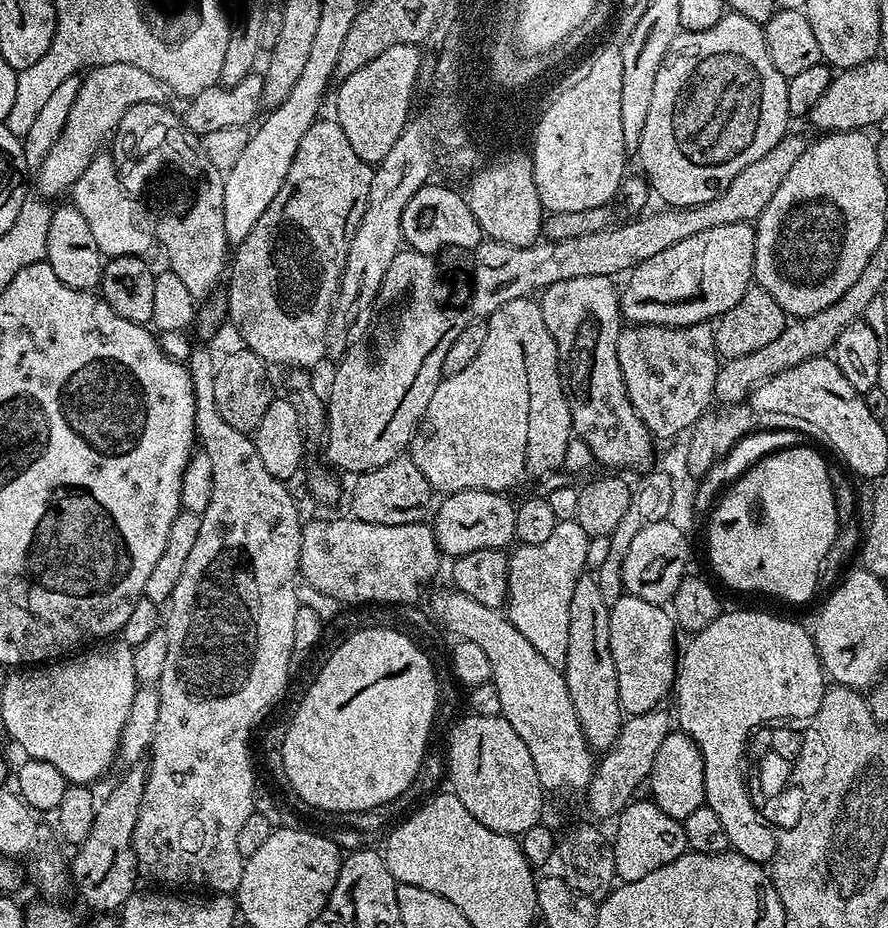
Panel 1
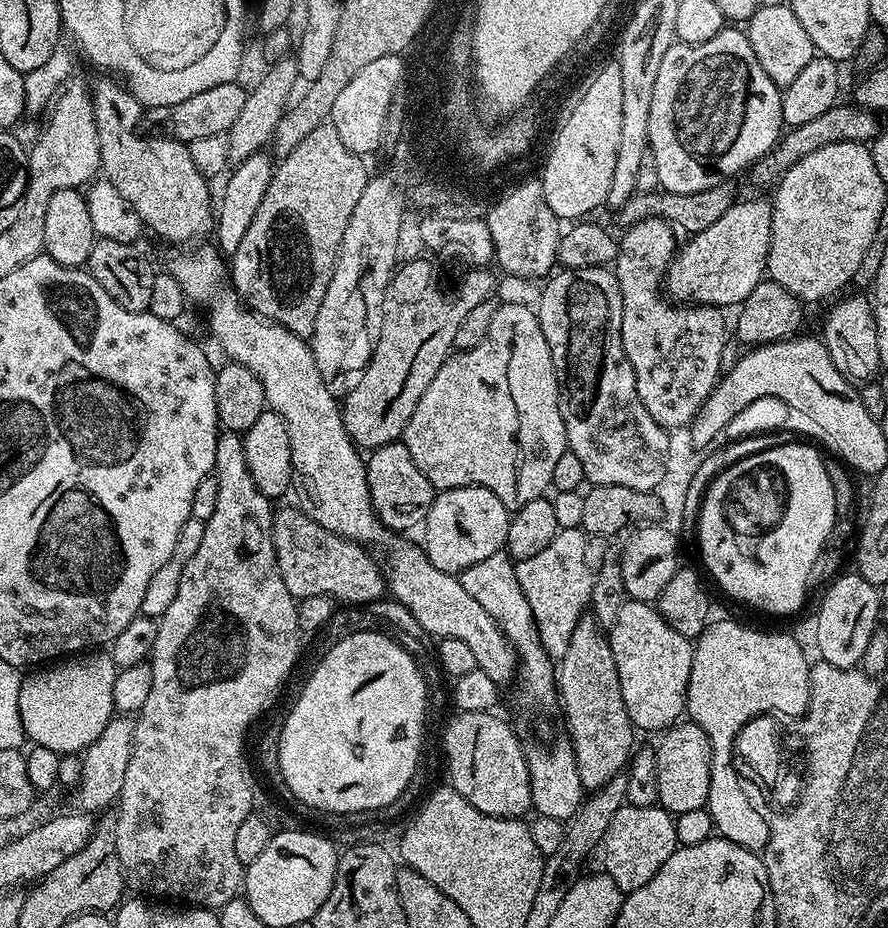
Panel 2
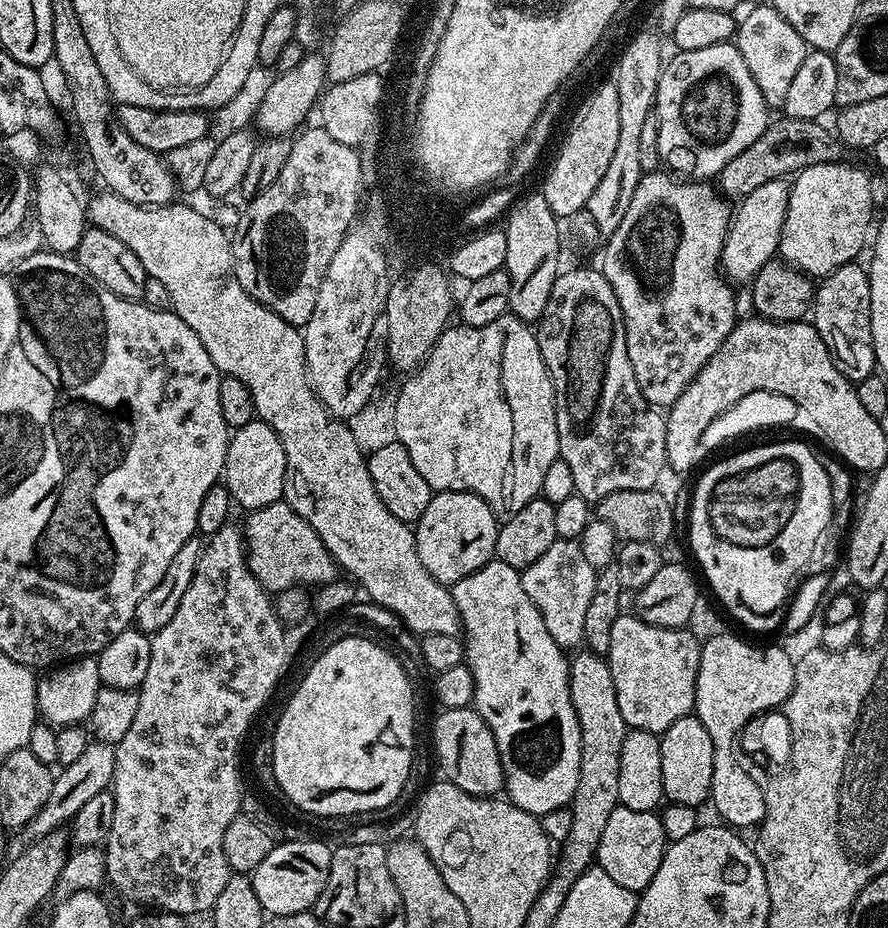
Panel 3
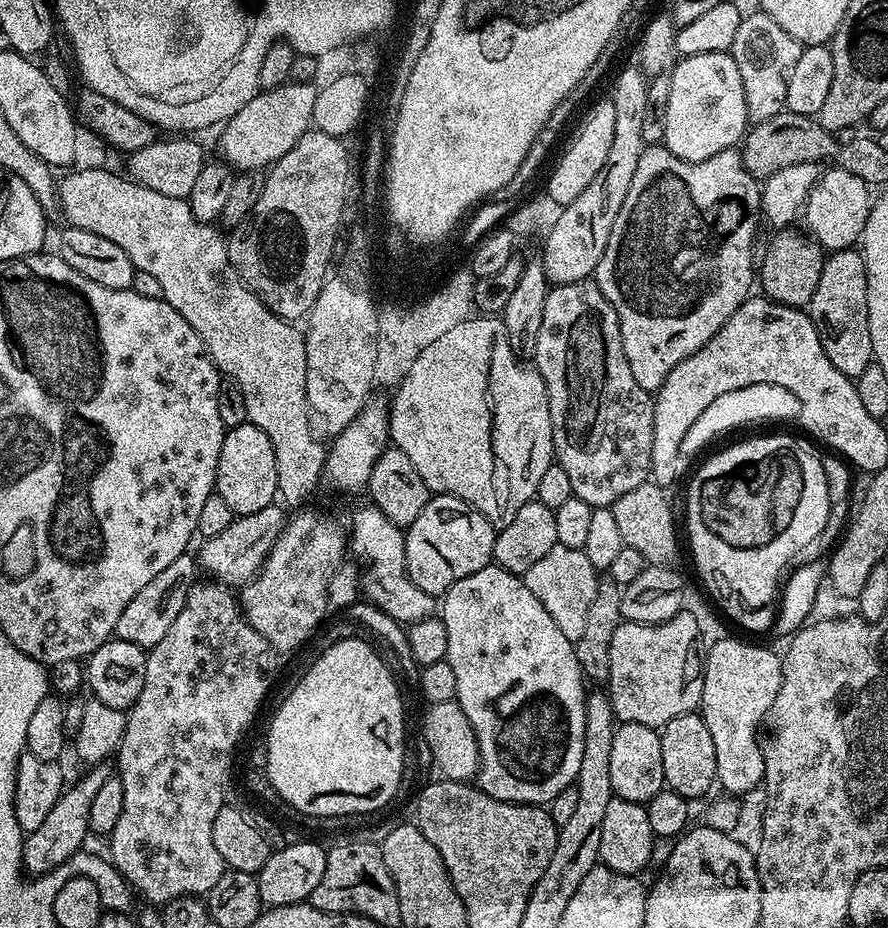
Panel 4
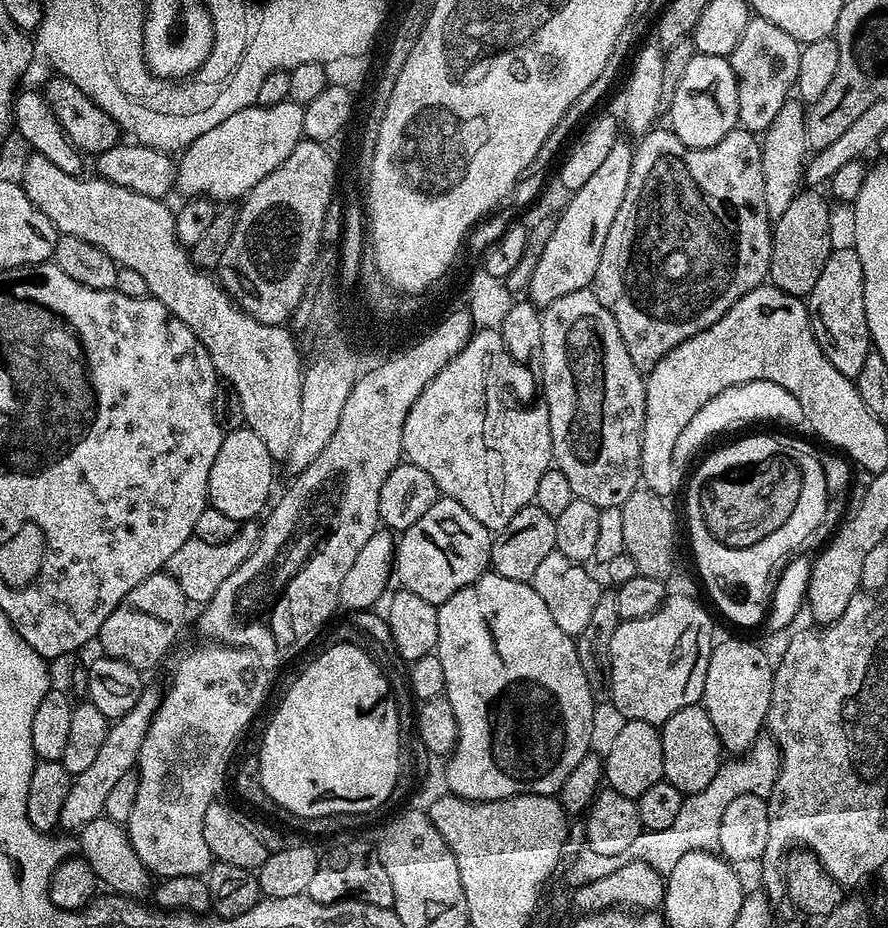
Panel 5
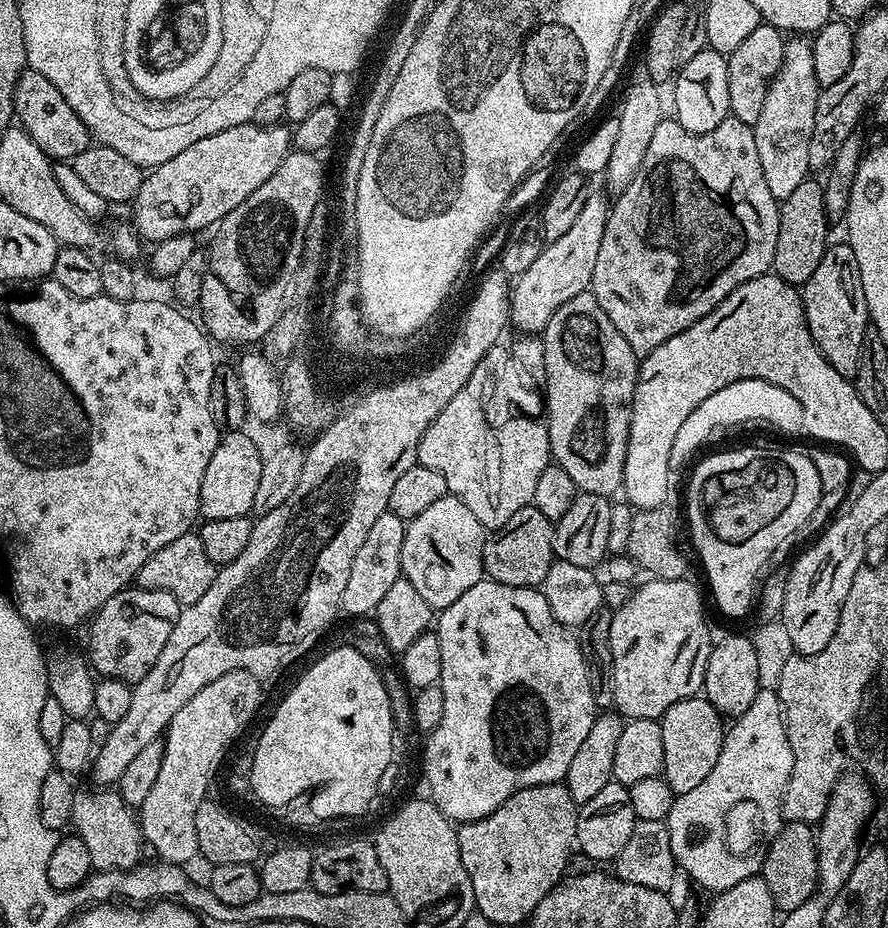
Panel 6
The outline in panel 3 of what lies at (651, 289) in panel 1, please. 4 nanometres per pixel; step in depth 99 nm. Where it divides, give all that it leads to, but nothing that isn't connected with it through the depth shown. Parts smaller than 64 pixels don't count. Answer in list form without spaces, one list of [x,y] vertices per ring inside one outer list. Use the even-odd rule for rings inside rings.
[[[783,179],[771,180],[765,182],[762,186],[758,186],[758,190],[750,190],[750,194],[737,203],[740,204],[737,208],[735,205],[730,216],[728,233],[724,239],[724,249],[720,255],[720,267],[723,275],[729,281],[752,281],[758,274],[758,270],[762,270],[762,266],[766,266],[766,262],[770,262],[779,253],[780,235],[786,218],[786,206],[788,205],[788,190],[789,185]]]

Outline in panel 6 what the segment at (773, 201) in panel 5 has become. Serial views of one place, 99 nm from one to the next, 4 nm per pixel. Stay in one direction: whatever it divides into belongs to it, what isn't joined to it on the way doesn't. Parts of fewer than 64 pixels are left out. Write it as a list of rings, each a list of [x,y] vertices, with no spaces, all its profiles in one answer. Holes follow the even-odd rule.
[[[804,38],[789,39],[784,45],[782,66],[766,94],[766,106],[762,106],[762,115],[759,116],[758,122],[752,125],[754,143],[758,146],[758,158],[762,161],[762,175],[766,177],[766,187],[770,189],[770,194],[774,194],[777,202],[790,198],[791,192],[796,187],[802,186],[804,180],[809,179],[810,133],[814,130],[814,110],[818,110],[821,91],[818,78],[814,74],[811,43]]]

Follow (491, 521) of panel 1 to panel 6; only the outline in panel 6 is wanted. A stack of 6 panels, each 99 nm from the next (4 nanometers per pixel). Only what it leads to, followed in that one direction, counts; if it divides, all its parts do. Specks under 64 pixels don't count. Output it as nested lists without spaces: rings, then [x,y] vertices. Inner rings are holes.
[[[451,494],[443,496],[438,502],[434,502],[434,506],[429,506],[423,514],[418,514],[418,518],[407,521],[406,538],[402,542],[402,576],[403,579],[410,582],[410,586],[414,586],[414,590],[418,590],[418,594],[422,594],[422,598],[426,598],[428,605],[434,610],[443,610],[446,606],[450,606],[450,602],[454,602],[460,595],[466,594],[466,590],[470,590],[470,586],[474,586],[478,581],[485,579],[484,575],[484,542],[486,539],[486,529],[480,525],[478,518],[474,518],[474,514],[470,514],[470,509],[464,505],[457,496]]]

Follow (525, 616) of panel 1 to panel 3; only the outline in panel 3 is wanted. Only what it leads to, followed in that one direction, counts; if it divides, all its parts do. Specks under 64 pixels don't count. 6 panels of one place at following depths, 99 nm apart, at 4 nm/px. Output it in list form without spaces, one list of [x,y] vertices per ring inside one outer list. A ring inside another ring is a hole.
[[[559,538],[552,543],[550,550],[546,550],[546,554],[542,554],[542,558],[538,558],[538,562],[530,562],[530,566],[521,571],[522,590],[526,590],[530,602],[538,606],[542,622],[546,622],[546,630],[550,630],[550,638],[554,638],[562,649],[576,650],[584,644],[586,610],[594,594],[596,574],[597,569],[586,562],[579,540]]]

